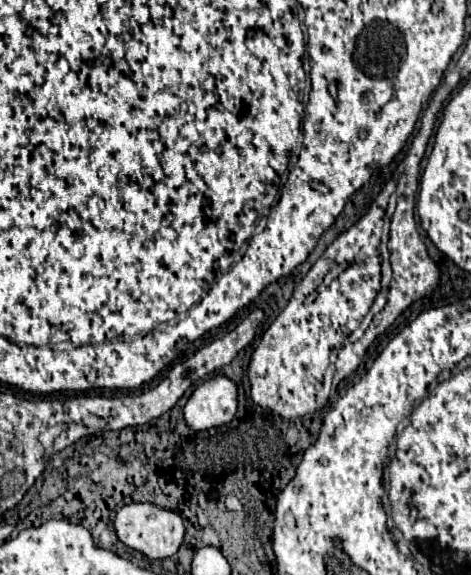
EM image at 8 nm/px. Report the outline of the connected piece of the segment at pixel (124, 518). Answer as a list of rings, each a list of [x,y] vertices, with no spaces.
[[[130,503],[124,505],[114,521],[116,527],[116,535],[120,537],[120,541],[124,541],[128,547],[142,551],[144,555],[148,555],[150,559],[164,559],[164,557],[172,557],[182,539],[184,539],[184,521],[182,517],[172,511],[172,509],[164,509],[152,503]]]

